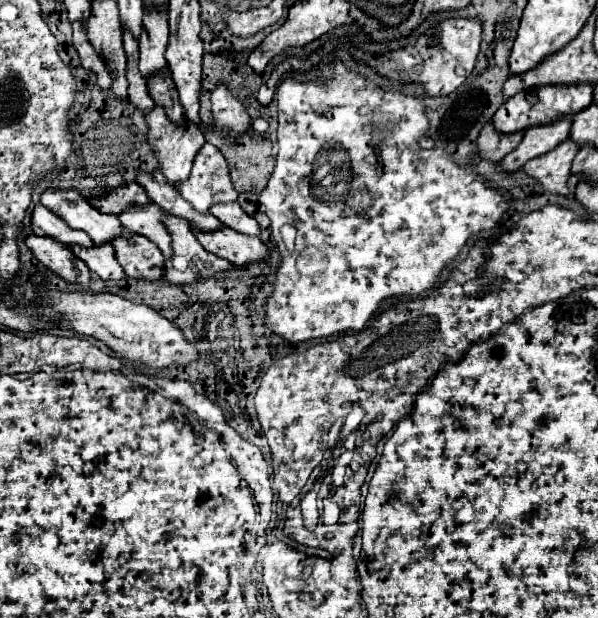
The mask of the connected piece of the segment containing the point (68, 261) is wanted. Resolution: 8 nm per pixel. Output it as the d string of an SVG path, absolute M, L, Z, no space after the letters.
M30 234L26 238L26 246L32 250L32 254L54 274L64 278L70 284L90 284L90 270L82 260L78 260L66 244L58 244L58 240L40 238Z

